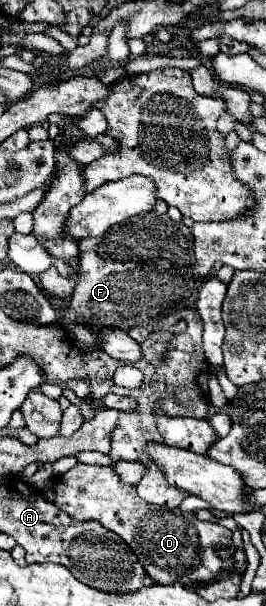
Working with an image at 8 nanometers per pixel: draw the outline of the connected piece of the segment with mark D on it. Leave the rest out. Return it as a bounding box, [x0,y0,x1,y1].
[53,463,235,587]

